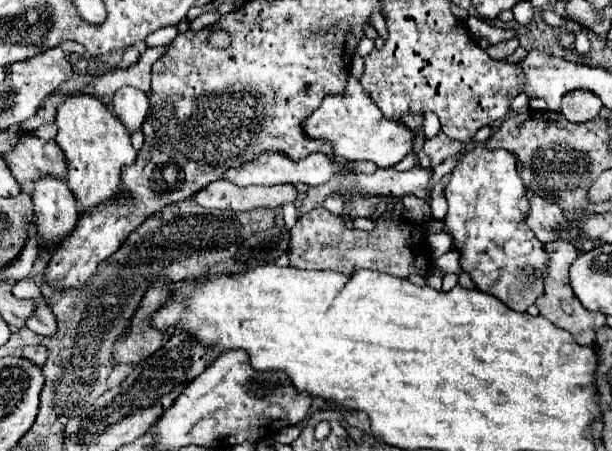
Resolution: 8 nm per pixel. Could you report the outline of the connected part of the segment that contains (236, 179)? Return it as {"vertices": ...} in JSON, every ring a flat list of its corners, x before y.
{"vertices":[[265,152,263,156,259,156,259,158,251,160,251,162,245,162,241,166,237,166,237,168,229,168,223,174,223,178,229,180,235,186,241,186,241,188,251,186,251,184,257,184,257,186,275,186,275,184,287,184,287,182,291,182,291,184,303,182,307,186,319,186,319,184,325,184,327,180,331,180,333,176,337,176,341,172,343,174,349,172,345,168,345,164,333,162,327,156,323,156,323,154,311,154,311,156,307,156,307,158,299,160,299,162,293,162,293,160,287,160,287,156,279,156,275,152]]}

